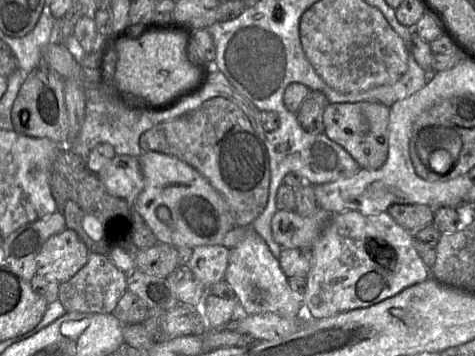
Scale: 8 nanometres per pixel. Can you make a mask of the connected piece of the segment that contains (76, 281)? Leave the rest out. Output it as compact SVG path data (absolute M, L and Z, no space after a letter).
M90 253L87 263L71 279L60 284L58 300L67 312L108 314L114 312L127 289L127 276L106 255Z

